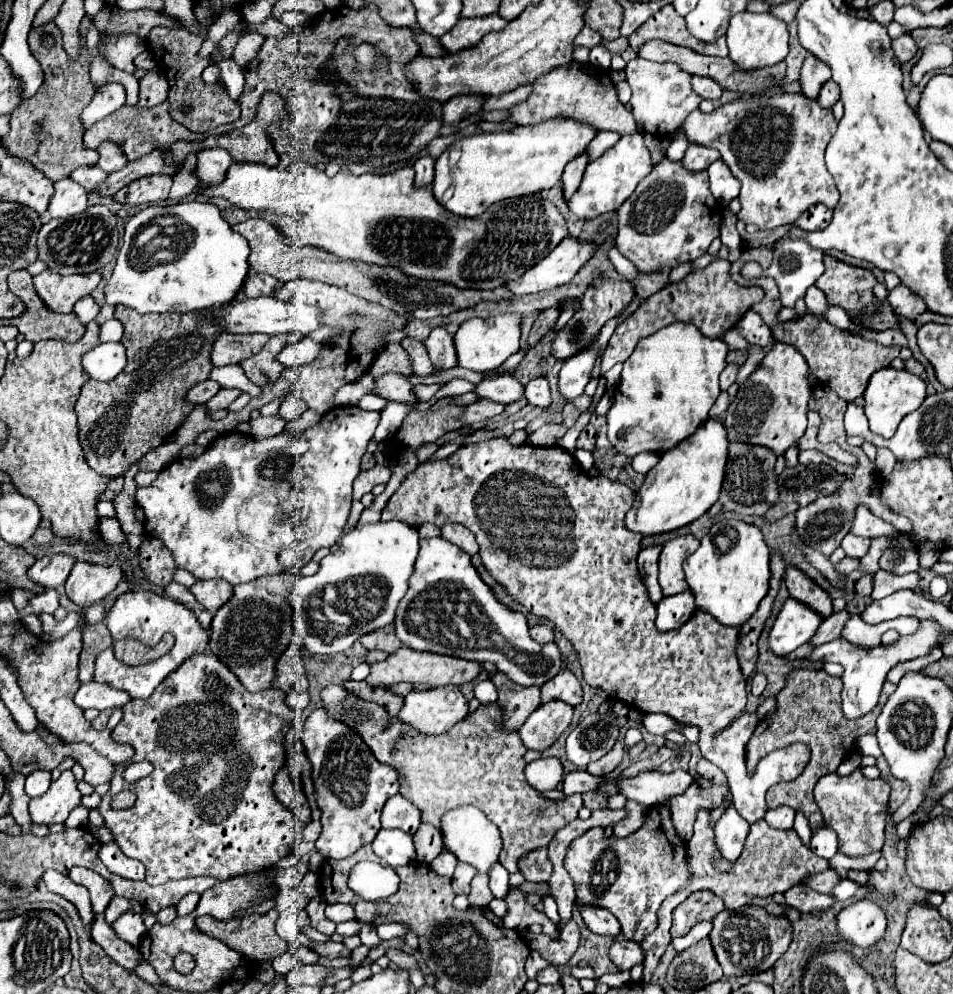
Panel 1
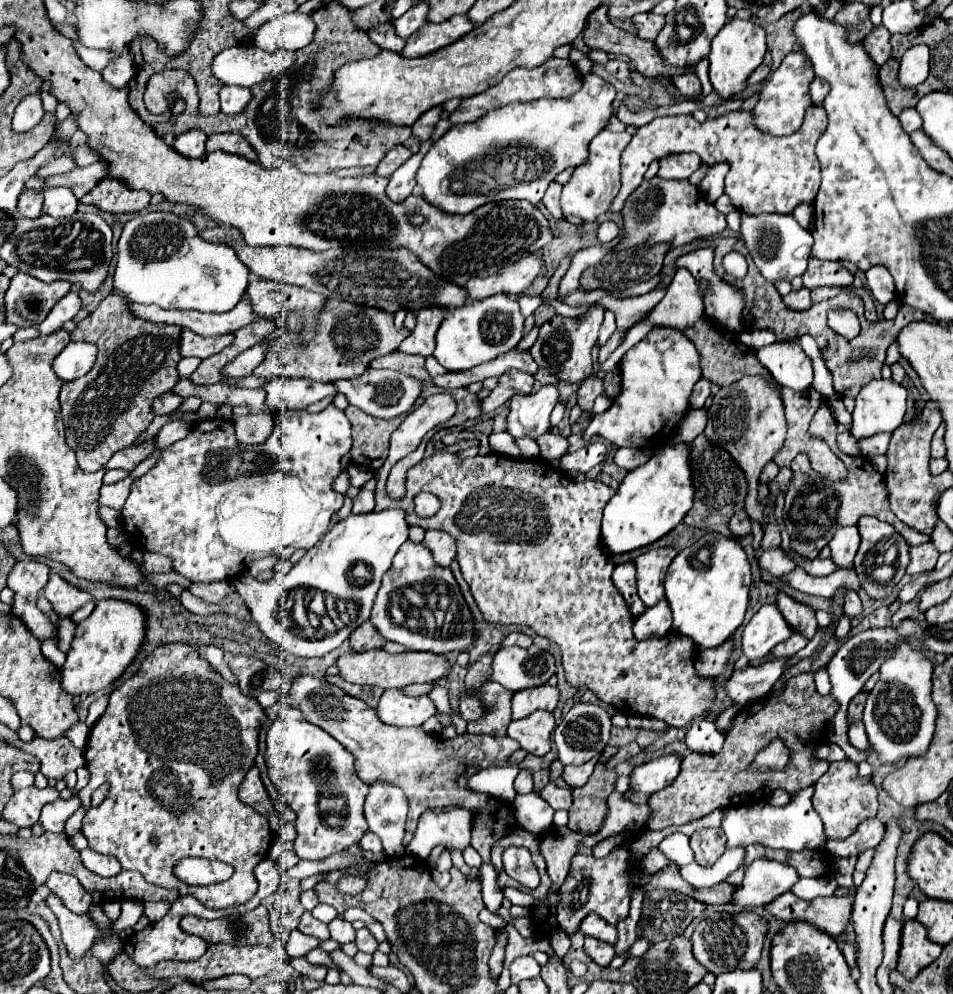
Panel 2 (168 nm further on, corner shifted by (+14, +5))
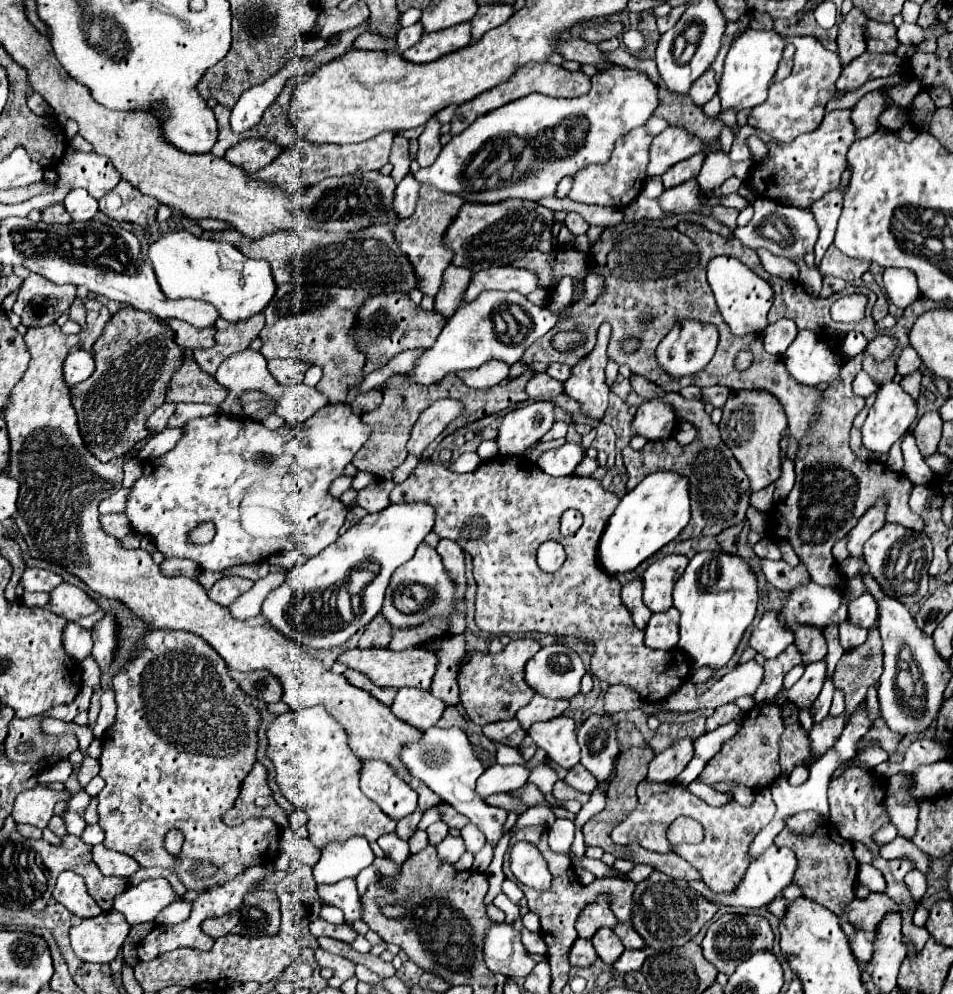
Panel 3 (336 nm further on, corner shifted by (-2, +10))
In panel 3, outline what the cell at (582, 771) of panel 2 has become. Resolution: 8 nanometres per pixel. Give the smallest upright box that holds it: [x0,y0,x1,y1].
[564,764,598,794]

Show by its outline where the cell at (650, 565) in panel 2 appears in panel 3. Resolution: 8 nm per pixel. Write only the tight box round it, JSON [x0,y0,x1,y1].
[642,554,688,612]

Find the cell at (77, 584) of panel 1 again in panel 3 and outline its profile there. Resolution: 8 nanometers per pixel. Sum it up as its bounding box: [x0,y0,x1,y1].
[50,582,98,620]

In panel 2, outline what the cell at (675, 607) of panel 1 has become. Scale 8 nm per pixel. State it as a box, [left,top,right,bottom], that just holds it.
[634,599,672,641]

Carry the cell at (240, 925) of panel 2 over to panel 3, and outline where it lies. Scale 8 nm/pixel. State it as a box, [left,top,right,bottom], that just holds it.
[202,890,280,940]

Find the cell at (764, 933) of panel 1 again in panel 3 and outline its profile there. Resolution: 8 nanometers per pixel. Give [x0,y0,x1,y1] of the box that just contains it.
[702,912,774,976]

